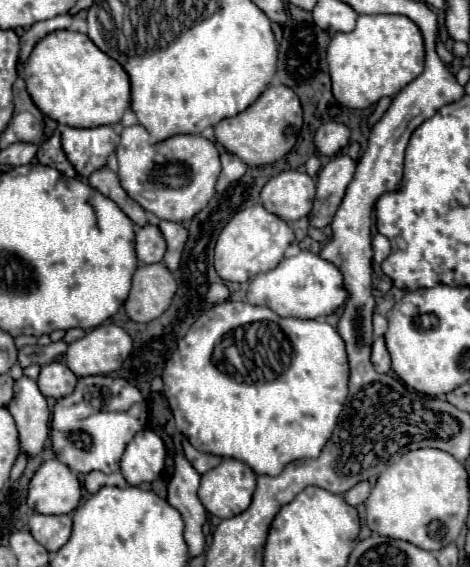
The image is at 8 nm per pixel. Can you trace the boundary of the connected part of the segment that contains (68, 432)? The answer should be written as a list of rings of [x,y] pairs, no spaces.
[[[70,394],[56,400],[52,408],[50,440],[56,458],[64,462],[72,472],[82,474],[88,474],[92,470],[118,472],[126,444],[134,438],[136,432],[140,432],[146,426],[148,426],[148,408],[144,402],[134,404],[124,412],[94,412],[82,420],[76,420],[72,416],[72,394]]]

